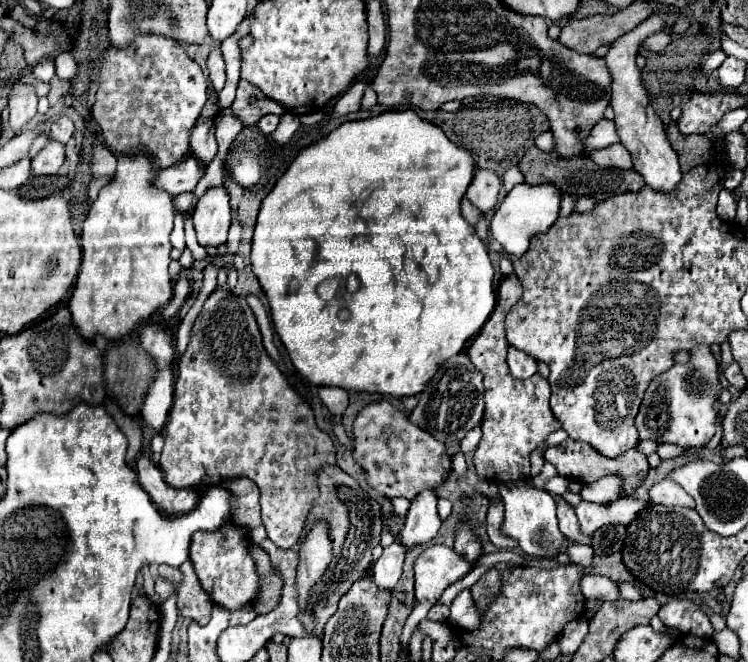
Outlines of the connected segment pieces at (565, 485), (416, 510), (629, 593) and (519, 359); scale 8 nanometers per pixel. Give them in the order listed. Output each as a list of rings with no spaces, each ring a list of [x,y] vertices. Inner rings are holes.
[[[559,474],[547,482],[547,492],[551,492],[551,495],[567,494],[569,488],[571,488],[571,480]]]
[[[429,488],[419,492],[411,500],[411,508],[405,516],[405,524],[401,528],[399,542],[403,546],[427,544],[437,536],[441,528],[441,518],[437,514],[437,490]]]
[[[617,584],[617,588],[619,588],[619,596],[621,598],[627,598],[627,600],[639,600],[641,598],[641,592],[633,586],[633,584]]]
[[[509,346],[507,364],[509,364],[509,372],[515,380],[527,380],[537,372],[537,360],[533,356],[529,356],[527,352],[521,352],[513,346]]]

